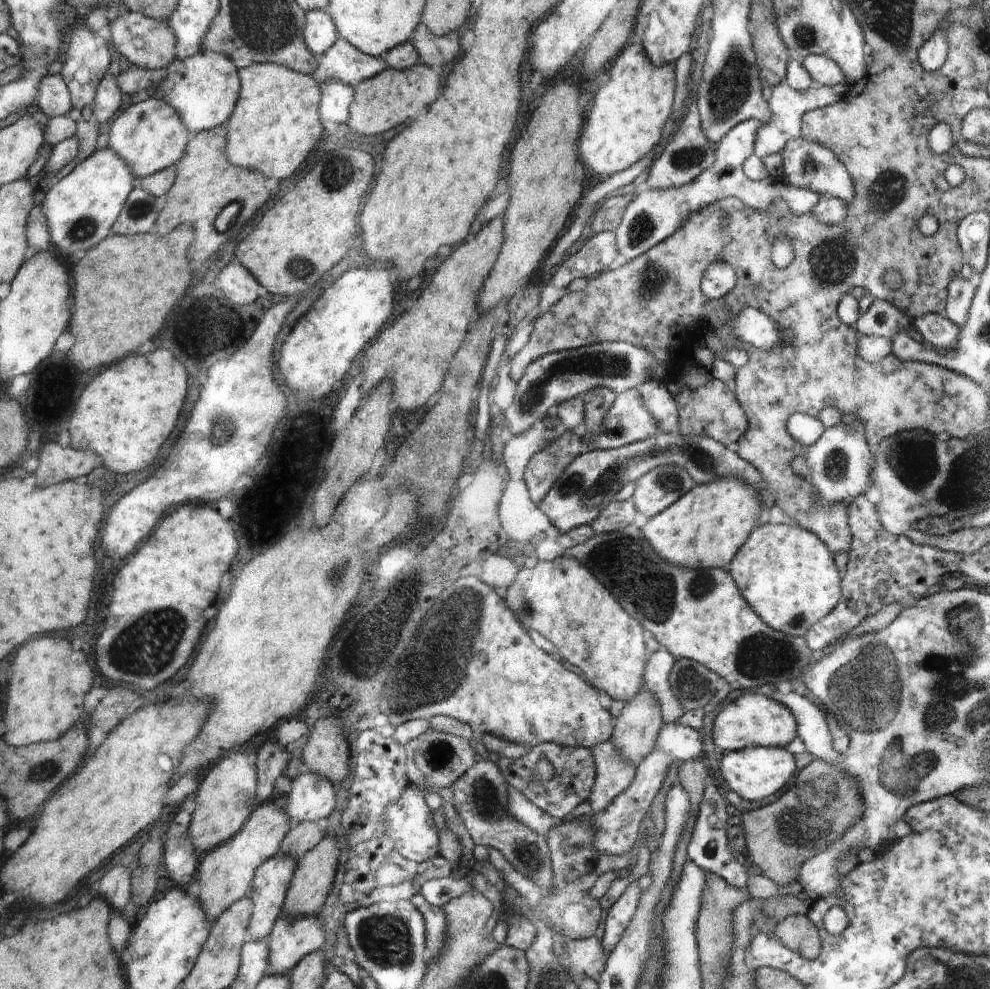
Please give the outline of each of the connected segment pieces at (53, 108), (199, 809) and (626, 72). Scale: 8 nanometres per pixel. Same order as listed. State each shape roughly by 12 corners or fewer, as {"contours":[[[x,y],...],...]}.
{"contours":[[[62,72],[43,78],[38,107],[50,118],[76,108]],[[244,752],[224,758],[198,788],[190,824],[208,852],[251,816],[256,768]],[[639,41],[616,58],[579,140],[601,180],[660,142],[674,63]]]}

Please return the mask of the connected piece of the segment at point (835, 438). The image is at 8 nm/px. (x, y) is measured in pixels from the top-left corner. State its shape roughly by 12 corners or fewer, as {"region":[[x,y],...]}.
{"region":[[858,417],[826,429],[796,457],[824,503],[848,506],[870,486]]}

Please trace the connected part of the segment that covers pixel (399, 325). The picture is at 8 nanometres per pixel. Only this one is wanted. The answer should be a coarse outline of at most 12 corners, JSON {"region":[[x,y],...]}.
{"region":[[502,216],[362,354],[416,410],[440,390],[502,246]]}

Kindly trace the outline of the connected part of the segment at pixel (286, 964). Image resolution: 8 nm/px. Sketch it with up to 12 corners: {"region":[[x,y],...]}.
{"region":[[284,915],[269,934],[272,973],[324,944],[319,918]]}

